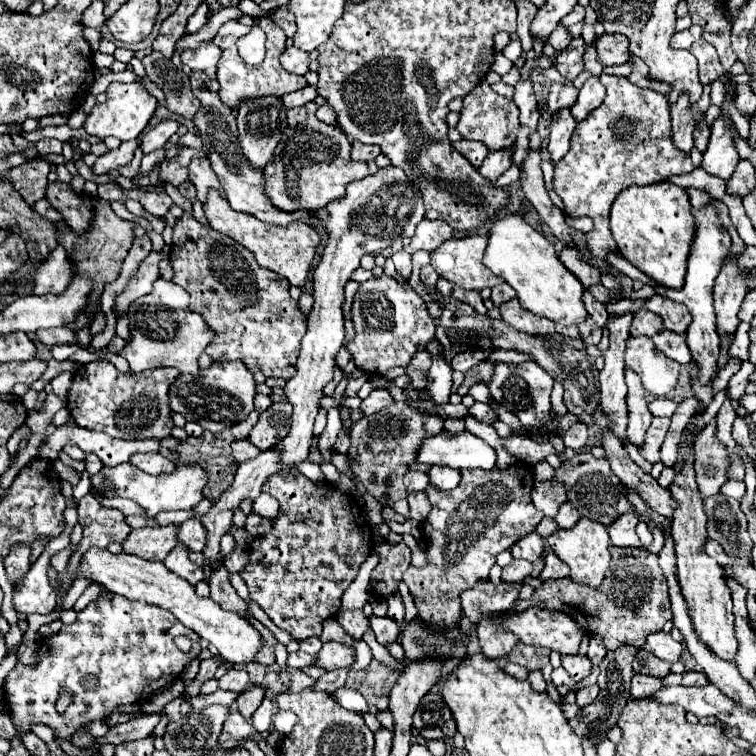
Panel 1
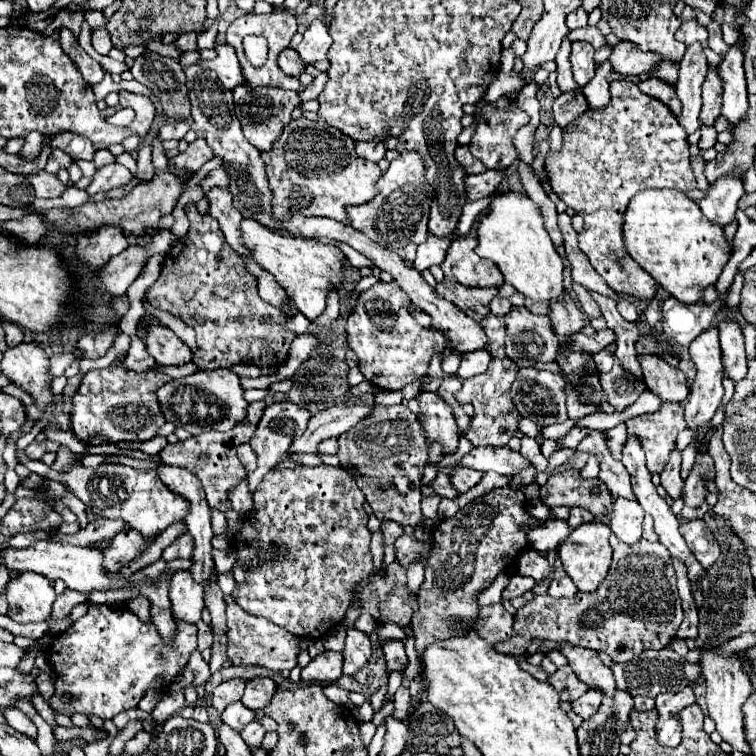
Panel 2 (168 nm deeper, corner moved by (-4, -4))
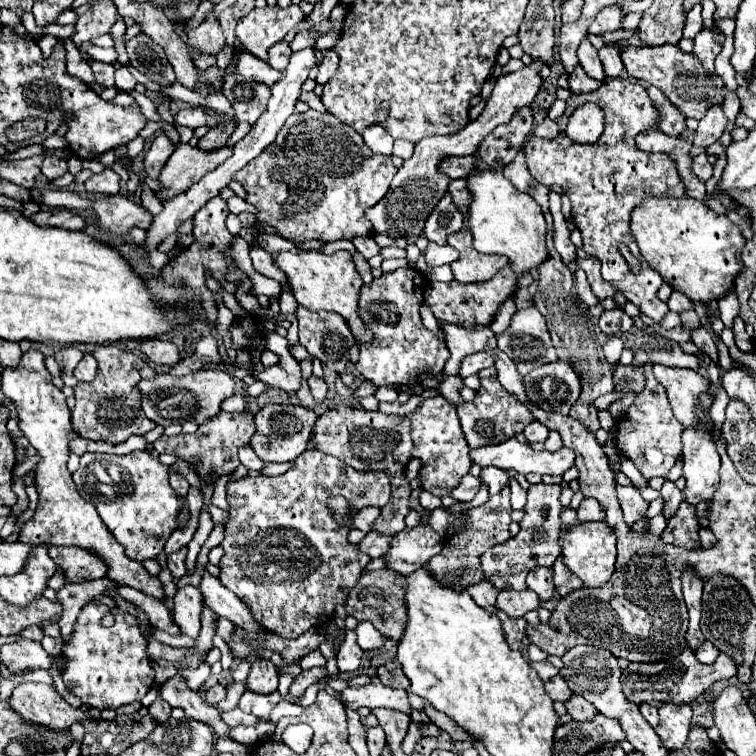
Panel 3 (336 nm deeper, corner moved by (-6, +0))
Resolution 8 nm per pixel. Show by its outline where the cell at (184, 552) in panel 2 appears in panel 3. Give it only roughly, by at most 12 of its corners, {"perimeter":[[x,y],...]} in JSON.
{"perimeter":[[186,551],[168,555],[168,569],[176,579],[188,573]]}

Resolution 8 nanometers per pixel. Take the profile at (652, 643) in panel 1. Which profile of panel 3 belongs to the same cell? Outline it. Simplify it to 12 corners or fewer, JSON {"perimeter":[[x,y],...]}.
{"perimeter":[[712,643],[700,645],[696,657],[712,665],[718,657],[718,649]]}

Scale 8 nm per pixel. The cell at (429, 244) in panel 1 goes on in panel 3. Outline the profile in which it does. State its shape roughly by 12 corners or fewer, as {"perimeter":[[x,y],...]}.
{"perimeter":[[428,243],[424,255],[430,267],[458,259],[450,245]]}

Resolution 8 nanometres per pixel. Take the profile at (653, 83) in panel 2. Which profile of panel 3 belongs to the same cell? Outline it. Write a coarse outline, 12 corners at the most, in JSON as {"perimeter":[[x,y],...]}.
{"perimeter":[[648,87],[658,109],[658,131],[684,135],[686,117],[660,93]]}

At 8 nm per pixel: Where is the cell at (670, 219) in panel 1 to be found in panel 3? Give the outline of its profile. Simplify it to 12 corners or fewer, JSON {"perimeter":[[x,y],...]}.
{"perimeter":[[692,197],[644,199],[632,235],[692,301],[744,269],[740,227]]}

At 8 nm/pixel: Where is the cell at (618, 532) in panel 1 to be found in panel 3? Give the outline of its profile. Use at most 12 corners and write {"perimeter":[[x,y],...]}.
{"perimeter":[[616,487],[628,525],[648,509],[648,501],[636,487]]}

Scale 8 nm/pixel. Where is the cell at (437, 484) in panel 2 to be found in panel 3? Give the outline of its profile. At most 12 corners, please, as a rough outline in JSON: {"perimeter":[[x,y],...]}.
{"perimeter":[[468,475],[460,489],[450,495],[458,501],[472,501],[480,489],[480,479]]}

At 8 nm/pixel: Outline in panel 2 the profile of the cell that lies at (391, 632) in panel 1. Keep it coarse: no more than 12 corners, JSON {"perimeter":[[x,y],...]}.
{"perimeter":[[386,639],[382,651],[390,671],[408,661],[404,641]]}

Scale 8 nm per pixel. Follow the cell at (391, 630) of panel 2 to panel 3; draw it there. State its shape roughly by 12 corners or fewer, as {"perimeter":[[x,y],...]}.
{"perimeter":[[358,623],[356,643],[364,651],[386,643],[376,627]]}

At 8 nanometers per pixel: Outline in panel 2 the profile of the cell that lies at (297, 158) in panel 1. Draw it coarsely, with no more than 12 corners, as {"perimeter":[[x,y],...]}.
{"perimeter":[[324,121],[262,153],[274,217],[346,221],[380,167]]}

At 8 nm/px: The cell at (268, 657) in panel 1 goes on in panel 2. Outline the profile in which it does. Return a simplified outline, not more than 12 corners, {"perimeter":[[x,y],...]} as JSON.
{"perimeter":[[226,595],[232,665],[296,667],[300,639]]}

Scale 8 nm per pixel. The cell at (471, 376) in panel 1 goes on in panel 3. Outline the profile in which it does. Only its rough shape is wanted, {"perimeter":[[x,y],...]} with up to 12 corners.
{"perimeter":[[496,377],[458,407],[472,449],[522,433],[534,417]]}

